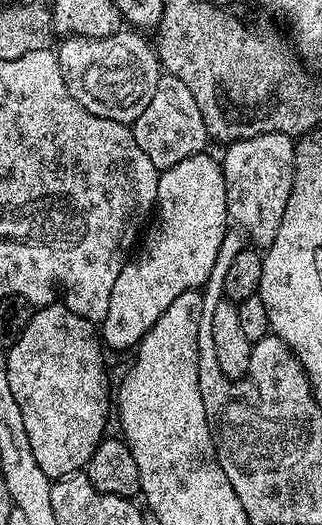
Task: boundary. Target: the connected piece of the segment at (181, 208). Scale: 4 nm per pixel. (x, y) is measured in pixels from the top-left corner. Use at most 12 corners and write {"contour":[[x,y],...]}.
{"contour":[[208,151],[161,172],[160,222],[102,323],[135,350],[178,295],[213,280],[230,228]]}

